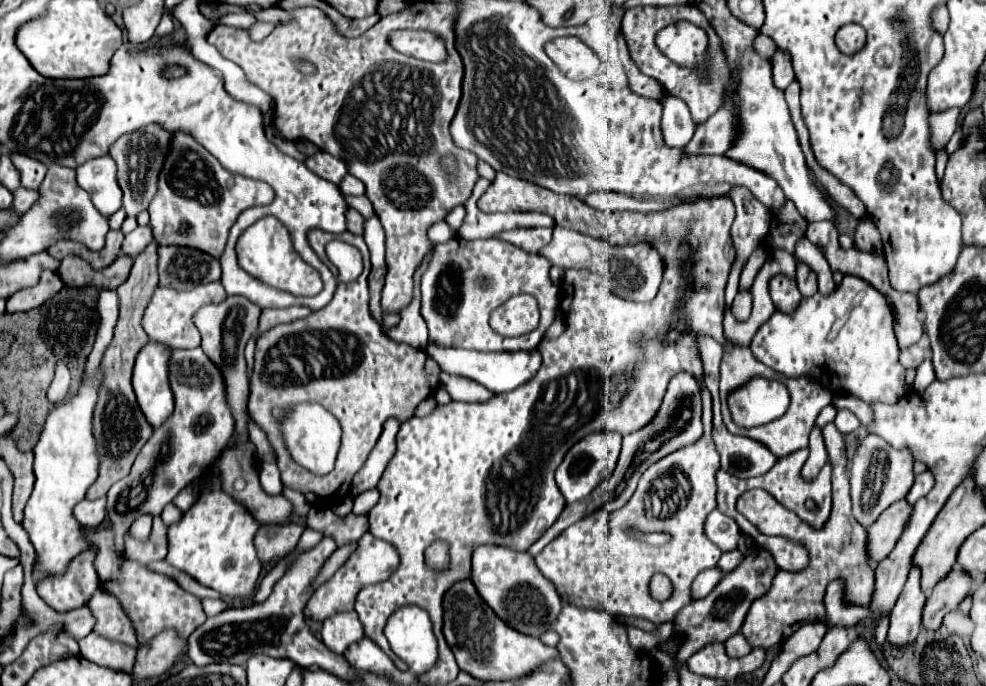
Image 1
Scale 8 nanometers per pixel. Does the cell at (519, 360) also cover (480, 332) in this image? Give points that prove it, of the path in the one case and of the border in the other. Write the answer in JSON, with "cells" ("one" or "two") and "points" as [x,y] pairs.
{"cells":"two","points":[[429,341],[440,343],[450,348],[461,348],[482,352],[533,352],[535,349],[537,349]]}

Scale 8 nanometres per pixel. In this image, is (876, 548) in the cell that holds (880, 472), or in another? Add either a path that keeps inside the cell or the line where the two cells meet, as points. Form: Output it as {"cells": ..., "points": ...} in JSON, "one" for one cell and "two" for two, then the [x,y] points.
{"cells":"two","points":[[867,525],[873,524],[887,507],[905,498]]}

